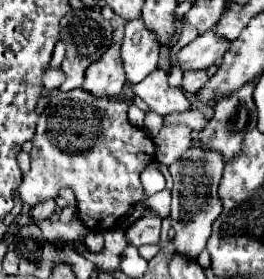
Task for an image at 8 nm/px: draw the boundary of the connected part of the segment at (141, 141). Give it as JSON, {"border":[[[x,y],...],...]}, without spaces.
{"border":[[[51,91],[49,103],[39,115],[35,137],[31,139],[31,171],[19,185],[19,195],[27,205],[37,205],[45,199],[55,199],[59,189],[69,187],[77,197],[77,213],[87,229],[107,231],[113,229],[119,219],[139,201],[145,199],[143,185],[139,181],[141,171],[155,159],[155,145],[143,129],[133,127],[127,121],[127,103],[113,99],[81,99],[67,103],[67,93]]]}

